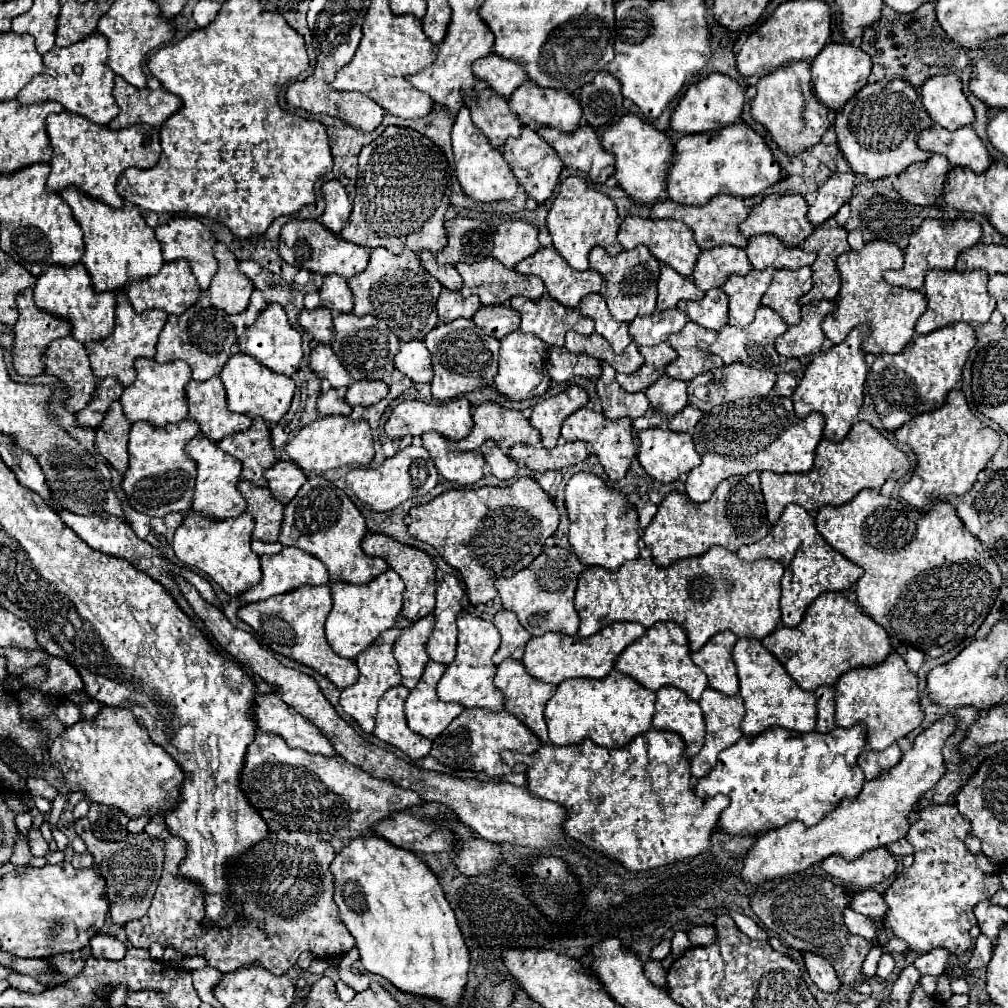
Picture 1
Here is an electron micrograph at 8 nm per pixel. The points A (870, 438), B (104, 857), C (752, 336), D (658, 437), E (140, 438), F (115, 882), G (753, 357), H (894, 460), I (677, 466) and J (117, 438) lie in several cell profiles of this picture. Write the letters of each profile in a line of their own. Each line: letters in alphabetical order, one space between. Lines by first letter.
A H
B F
C G
D I
E
J

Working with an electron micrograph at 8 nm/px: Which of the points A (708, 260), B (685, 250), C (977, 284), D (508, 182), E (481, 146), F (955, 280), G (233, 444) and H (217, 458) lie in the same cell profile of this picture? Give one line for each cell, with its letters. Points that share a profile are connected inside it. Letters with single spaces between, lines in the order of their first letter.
A
B
C F
D E
G
H

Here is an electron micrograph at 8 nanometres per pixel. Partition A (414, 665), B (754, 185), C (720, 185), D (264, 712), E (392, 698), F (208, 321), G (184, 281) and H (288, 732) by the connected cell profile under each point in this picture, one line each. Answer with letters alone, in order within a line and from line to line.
A
B C
D H
E
F
G

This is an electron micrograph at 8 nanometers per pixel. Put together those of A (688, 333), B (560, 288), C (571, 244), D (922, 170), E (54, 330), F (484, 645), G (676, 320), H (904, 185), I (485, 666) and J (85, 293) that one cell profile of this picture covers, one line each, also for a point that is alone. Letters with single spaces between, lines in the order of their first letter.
A
B
C
D H
E
F I
G
J

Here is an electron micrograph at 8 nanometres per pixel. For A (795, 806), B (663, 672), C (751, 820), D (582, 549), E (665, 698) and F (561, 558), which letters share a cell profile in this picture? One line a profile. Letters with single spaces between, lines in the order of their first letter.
A C
B
D
E
F

